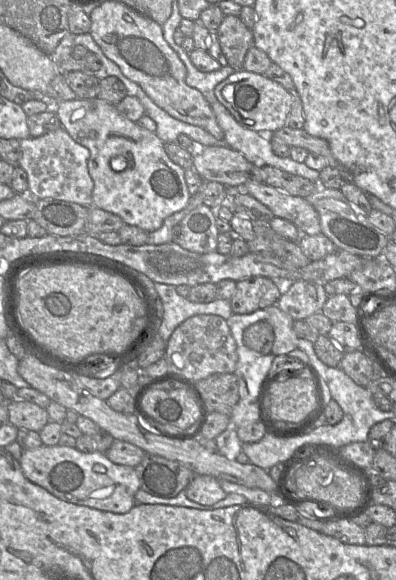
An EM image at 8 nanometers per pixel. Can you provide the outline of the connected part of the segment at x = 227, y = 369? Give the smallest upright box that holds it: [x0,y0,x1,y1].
[165,314,237,381]

